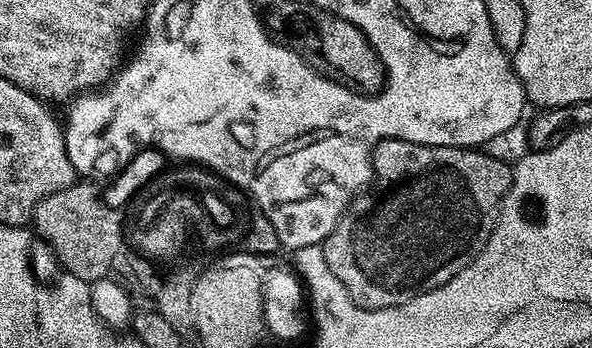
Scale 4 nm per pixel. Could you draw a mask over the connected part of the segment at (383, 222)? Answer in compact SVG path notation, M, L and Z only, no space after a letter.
M386 138L375 146L375 152L371 155L371 165L373 167L373 191L364 193L351 203L350 208L345 211L343 218L333 228L333 232L322 243L325 264L345 284L349 296L359 306L364 306L366 310L380 310L390 306L400 306L457 276L461 268L465 268L475 257L485 248L489 236L493 232L495 222L499 218L499 209L503 206L503 198L507 194L507 189L511 186L512 167L506 162L497 160L489 156L479 148L464 148L462 146L426 146L425 144L413 144L409 140L397 140L396 138Z

